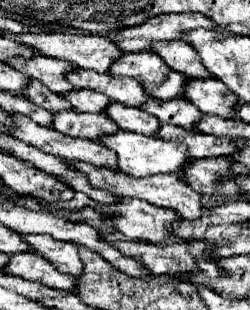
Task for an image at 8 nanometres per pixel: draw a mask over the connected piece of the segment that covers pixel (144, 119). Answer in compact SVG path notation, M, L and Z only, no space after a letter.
M109 104L105 114L121 128L121 130L129 130L129 132L137 132L137 134L145 134L145 136L155 136L159 130L159 120L155 120L155 116L151 116L149 112L143 112L139 108L129 108L123 104Z

